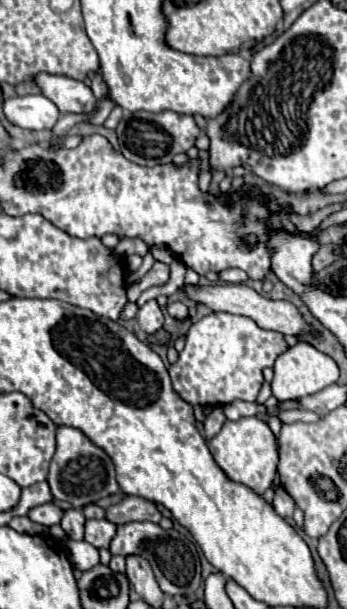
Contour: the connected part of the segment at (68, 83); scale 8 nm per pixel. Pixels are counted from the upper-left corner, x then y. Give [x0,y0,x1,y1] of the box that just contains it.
[36,73,98,115]

